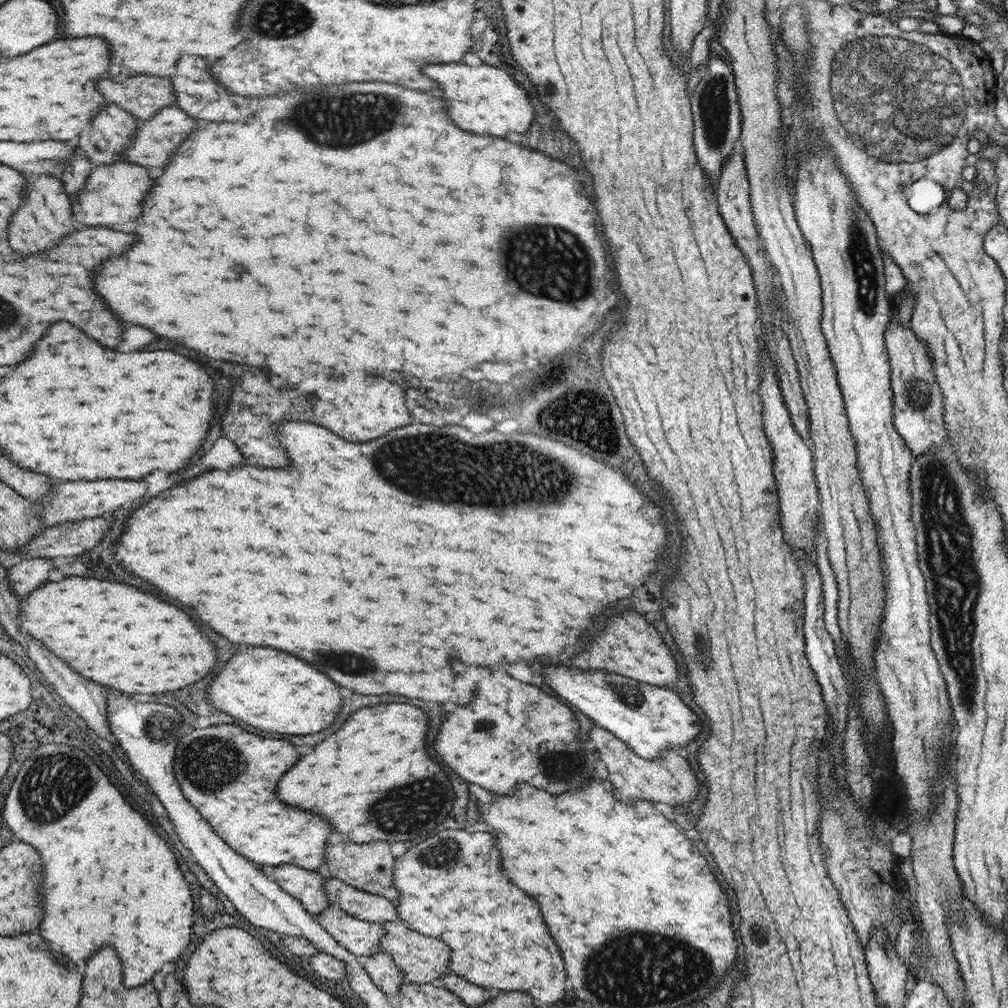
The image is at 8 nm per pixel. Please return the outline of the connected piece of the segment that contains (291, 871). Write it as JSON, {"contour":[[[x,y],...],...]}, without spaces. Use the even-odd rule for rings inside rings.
{"contour":[[[292,865],[274,867],[277,883],[287,893],[297,898],[306,909],[316,918],[331,906],[331,900],[325,889],[325,875],[323,870],[311,871]]]}

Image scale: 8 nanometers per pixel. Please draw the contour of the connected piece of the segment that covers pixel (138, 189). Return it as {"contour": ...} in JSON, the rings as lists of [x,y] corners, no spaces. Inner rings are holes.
{"contour":[[[126,161],[94,166],[80,194],[72,198],[74,220],[86,226],[116,226],[136,222],[142,200],[152,188],[152,176],[145,166]]]}

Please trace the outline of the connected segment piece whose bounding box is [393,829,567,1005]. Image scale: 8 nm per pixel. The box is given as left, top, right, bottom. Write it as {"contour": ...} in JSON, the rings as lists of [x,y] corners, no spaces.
{"contour":[[[464,829],[444,830],[434,835],[430,834],[418,844],[408,847],[408,851],[404,855],[396,858],[393,869],[393,884],[399,892],[399,897],[396,900],[397,909],[401,920],[406,923],[406,926],[418,933],[425,934],[425,936],[432,936],[444,941],[454,950],[450,962],[450,972],[452,974],[461,976],[476,986],[496,992],[521,991],[530,994],[538,1004],[550,1003],[553,1005],[566,994],[567,974],[566,970],[564,970],[564,958],[562,958],[556,942],[548,934],[548,926],[544,924],[544,918],[542,918],[542,912],[540,912],[538,904],[524,890],[520,890],[508,878],[504,878],[504,874],[502,874],[502,858],[500,858],[500,852],[496,850],[496,836],[494,834],[490,834],[490,832],[468,832]]]}

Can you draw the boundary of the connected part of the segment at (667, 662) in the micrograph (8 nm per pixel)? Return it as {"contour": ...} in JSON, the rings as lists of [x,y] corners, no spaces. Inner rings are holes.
{"contour":[[[624,612],[624,614],[618,614],[618,616],[610,618],[608,628],[602,630],[598,636],[594,636],[592,644],[588,644],[576,658],[564,658],[564,660],[575,668],[581,668],[581,670],[605,670],[644,684],[671,689],[675,689],[675,684],[680,678],[680,664],[672,655],[670,648],[662,641],[660,633],[653,626],[650,626],[640,614],[634,614],[634,612]]]}

